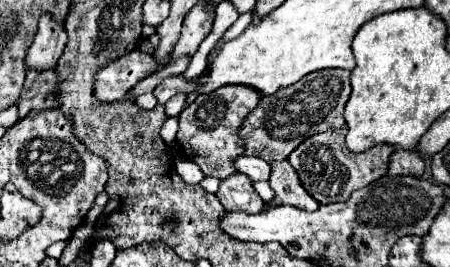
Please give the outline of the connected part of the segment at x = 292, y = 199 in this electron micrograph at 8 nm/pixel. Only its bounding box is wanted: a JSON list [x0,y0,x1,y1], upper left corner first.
[263,161,319,211]

